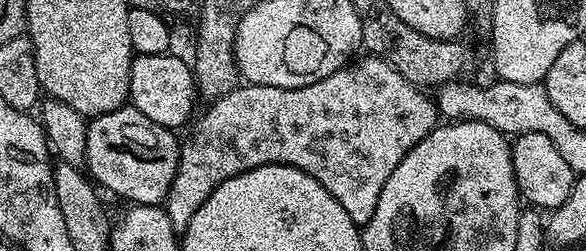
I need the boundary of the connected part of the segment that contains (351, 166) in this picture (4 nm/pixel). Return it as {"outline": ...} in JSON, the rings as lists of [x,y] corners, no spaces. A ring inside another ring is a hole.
{"outline":[[[358,58],[323,77],[323,81],[315,81],[306,87],[238,85],[223,97],[212,100],[206,106],[209,108],[205,116],[196,120],[193,136],[181,143],[175,181],[171,181],[169,195],[163,204],[173,228],[184,233],[187,225],[191,225],[191,217],[199,213],[199,205],[203,205],[223,181],[272,163],[307,173],[319,181],[343,209],[347,209],[351,221],[359,225],[369,223],[379,205],[379,193],[383,193],[383,185],[387,185],[387,177],[395,173],[399,161],[407,157],[409,150],[438,126],[439,112],[436,102],[430,96],[428,99],[418,84],[407,81],[407,77],[387,65],[385,59],[364,58]]]}

